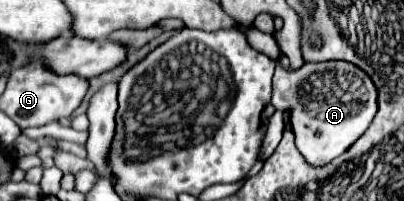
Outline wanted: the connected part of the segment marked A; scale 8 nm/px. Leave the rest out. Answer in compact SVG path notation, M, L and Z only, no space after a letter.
M315 62L287 72L277 64L272 79L271 104L276 110L290 110L295 146L307 162L323 166L341 156L371 124L377 110L377 90L371 78L349 62Z

